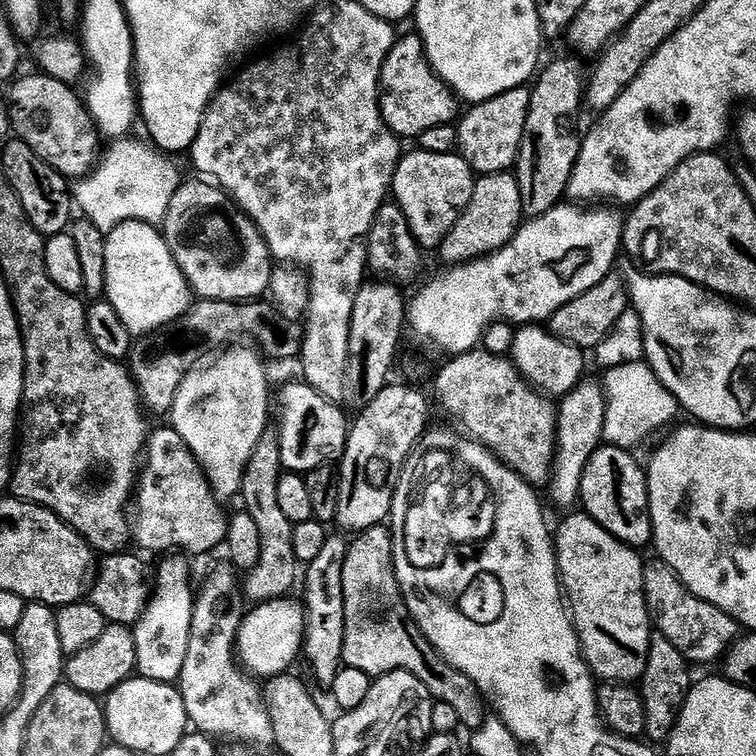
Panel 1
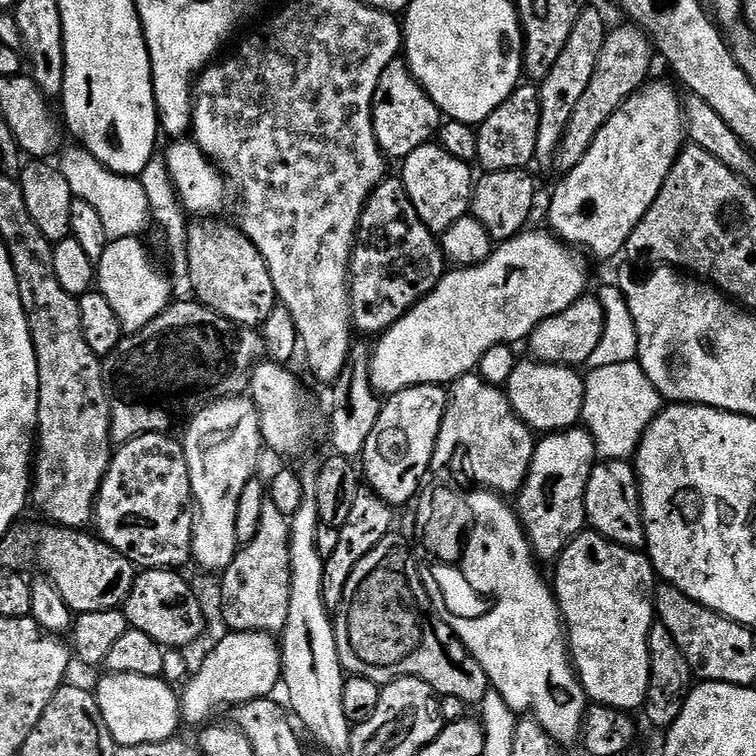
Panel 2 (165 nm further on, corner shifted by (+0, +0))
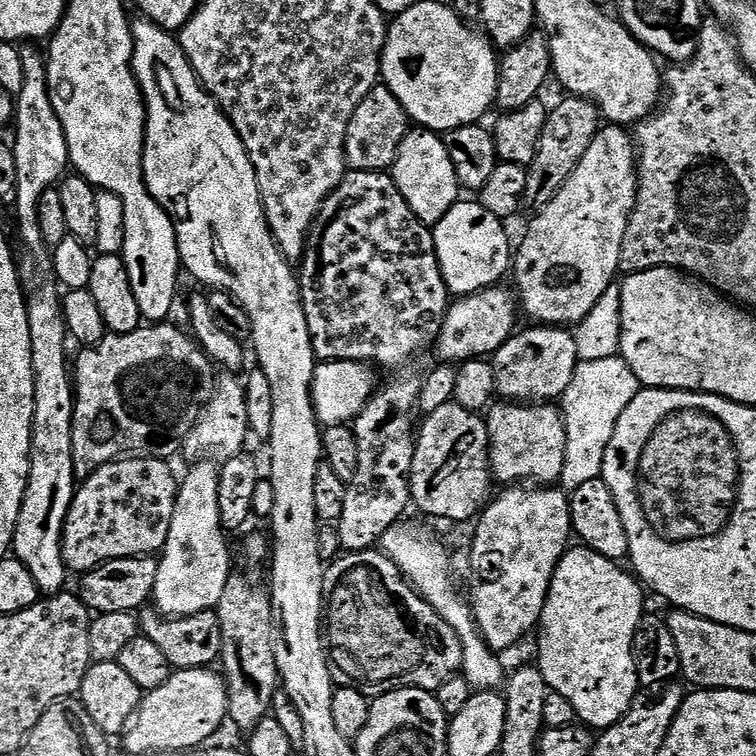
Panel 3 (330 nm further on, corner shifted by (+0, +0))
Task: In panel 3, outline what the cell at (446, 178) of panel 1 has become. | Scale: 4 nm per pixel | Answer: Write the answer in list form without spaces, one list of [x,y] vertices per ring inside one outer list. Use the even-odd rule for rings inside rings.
[[[419,126],[413,127],[402,138],[390,175],[402,198],[406,198],[406,206],[410,206],[416,217],[429,226],[442,222],[462,196],[458,174],[454,174],[454,162],[450,162],[450,154],[446,154],[443,139]]]

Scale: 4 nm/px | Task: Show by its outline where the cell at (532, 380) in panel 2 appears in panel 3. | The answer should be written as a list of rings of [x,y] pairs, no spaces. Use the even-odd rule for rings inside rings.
[[[496,402],[487,409],[486,423],[488,462],[493,477],[499,483],[501,480],[501,485],[516,486],[521,482],[531,482],[536,486],[552,486],[559,481],[566,462],[566,426],[564,413],[559,407],[548,402]]]

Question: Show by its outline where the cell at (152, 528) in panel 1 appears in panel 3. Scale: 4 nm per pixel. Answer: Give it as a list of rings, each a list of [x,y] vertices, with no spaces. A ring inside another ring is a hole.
[[[134,456],[115,460],[90,474],[77,487],[70,510],[64,519],[62,558],[69,573],[83,574],[94,570],[108,560],[121,560],[127,556],[150,556],[159,553],[170,534],[170,522],[174,518],[178,476],[172,473],[168,460],[156,460],[153,456]]]

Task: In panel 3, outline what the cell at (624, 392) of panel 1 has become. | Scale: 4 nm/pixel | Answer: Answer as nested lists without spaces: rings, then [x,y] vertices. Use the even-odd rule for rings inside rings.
[[[619,355],[597,360],[581,360],[570,378],[562,397],[562,411],[566,426],[566,462],[562,466],[559,483],[571,490],[585,482],[601,479],[602,458],[606,458],[606,446],[614,438],[614,426],[640,393],[640,379],[630,370],[628,363]]]

